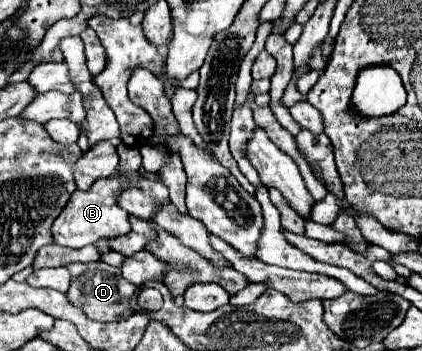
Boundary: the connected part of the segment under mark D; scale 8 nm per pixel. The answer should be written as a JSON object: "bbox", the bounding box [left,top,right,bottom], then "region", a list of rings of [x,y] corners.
{"bbox":[67,261,137,321],"region":[[[103,261],[95,263],[77,263],[77,265],[67,265],[71,269],[71,287],[67,291],[69,301],[77,305],[87,317],[93,321],[121,321],[131,317],[135,311],[131,309],[131,297],[137,293],[137,285],[125,281],[121,277],[119,267],[111,267]]]}

